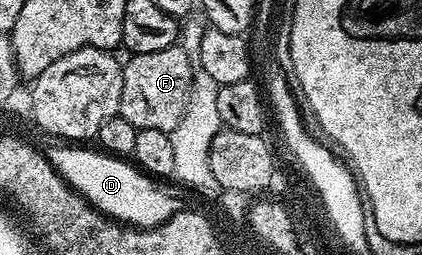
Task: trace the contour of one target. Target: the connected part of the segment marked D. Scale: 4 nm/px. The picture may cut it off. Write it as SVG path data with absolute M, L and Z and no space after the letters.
M82 145L60 146L64 147L47 149L49 163L70 187L115 222L139 229L158 227L176 212L185 210L186 203L172 197L165 188L158 186L154 193L155 180L131 162L96 149L84 149Z

